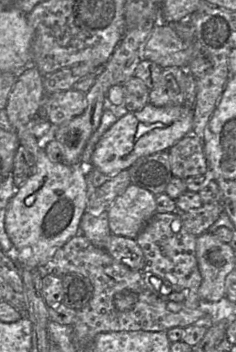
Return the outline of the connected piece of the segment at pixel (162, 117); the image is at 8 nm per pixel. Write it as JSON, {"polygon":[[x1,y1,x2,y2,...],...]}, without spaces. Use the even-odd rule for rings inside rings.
{"polygon":[[151,103,135,112,128,112,114,123,97,142,91,156,91,165,106,175,128,169,138,159,169,150,184,136,192,132,194,107,174,105,156,107]]}

